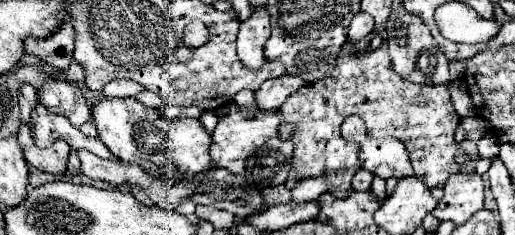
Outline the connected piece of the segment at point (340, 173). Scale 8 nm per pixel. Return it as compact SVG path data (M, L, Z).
M378 27L376 35L382 37L382 45L364 57L352 57L352 53L356 49L366 49L370 39L366 37L356 43L348 39L336 57L332 73L308 87L302 87L280 107L284 117L284 123L280 125L280 137L294 137L296 145L292 171L300 173L304 179L324 177L332 185L332 195L338 199L348 197L352 193L350 181L360 169L360 145L340 137L340 121L344 121L348 115L358 115L366 121L370 137L396 137L404 143L414 173L420 175L430 189L444 187L448 175L475 172L475 157L470 158L470 165L459 165L454 161L454 135L460 117L452 107L448 87L416 85L400 79L400 75L396 75L392 69L386 47L386 31Z

